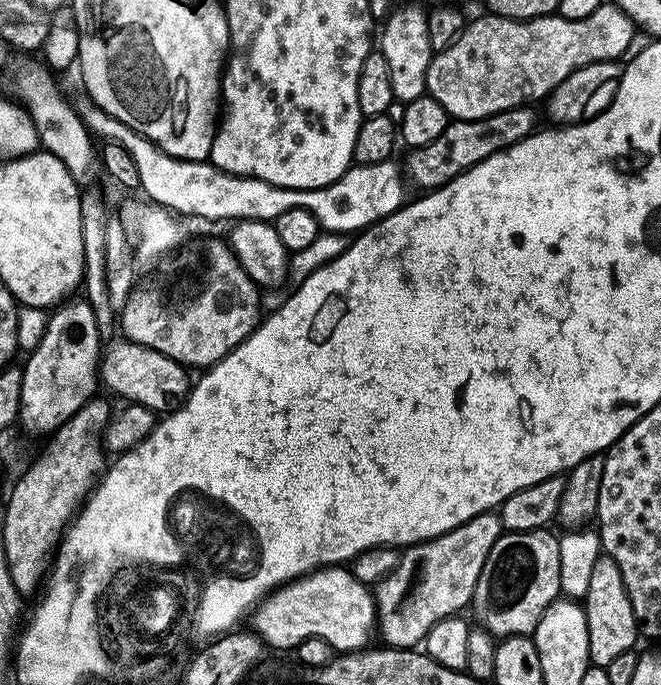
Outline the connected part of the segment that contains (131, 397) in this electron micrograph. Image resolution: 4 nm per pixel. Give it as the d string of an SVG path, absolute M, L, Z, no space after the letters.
M123 338L107 341L98 369L99 383L103 387L105 384L114 395L121 396L121 401L141 404L157 414L167 414L183 404L190 391L188 375L189 369L174 358L166 358L166 354L150 346L142 346Z

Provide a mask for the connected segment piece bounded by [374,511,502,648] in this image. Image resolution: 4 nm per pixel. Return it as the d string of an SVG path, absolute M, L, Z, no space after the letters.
M495 511L483 512L462 526L433 540L405 547L398 566L374 588L378 636L390 648L415 648L434 626L434 622L463 613L472 603L478 574L502 535L500 517Z

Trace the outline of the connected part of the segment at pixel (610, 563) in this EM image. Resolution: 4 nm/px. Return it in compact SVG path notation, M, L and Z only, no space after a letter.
M601 554L594 562L590 586L582 598L586 626L588 627L588 658L597 668L607 668L618 654L626 654L637 646L638 629L630 598L626 594L626 582L622 582L622 570L614 558Z

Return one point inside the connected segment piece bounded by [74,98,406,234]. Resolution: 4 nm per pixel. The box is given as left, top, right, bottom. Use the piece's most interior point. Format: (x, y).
(362, 196)

